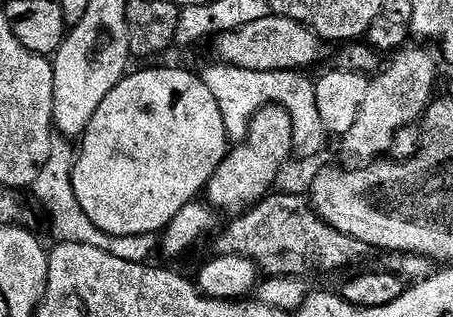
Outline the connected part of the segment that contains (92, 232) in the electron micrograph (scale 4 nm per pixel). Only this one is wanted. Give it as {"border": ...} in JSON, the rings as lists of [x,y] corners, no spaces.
{"border":[[[59,143],[52,144],[51,154],[46,164],[39,170],[31,185],[31,191],[34,191],[38,201],[42,203],[51,217],[51,231],[55,237],[54,240],[59,243],[80,242],[85,246],[98,247],[101,251],[116,256],[117,259],[144,264],[154,249],[156,252],[159,245],[158,238],[154,234],[113,236],[96,227],[77,203],[73,191],[71,166],[74,164],[74,158],[73,149],[70,149],[69,146],[59,145]]]}

